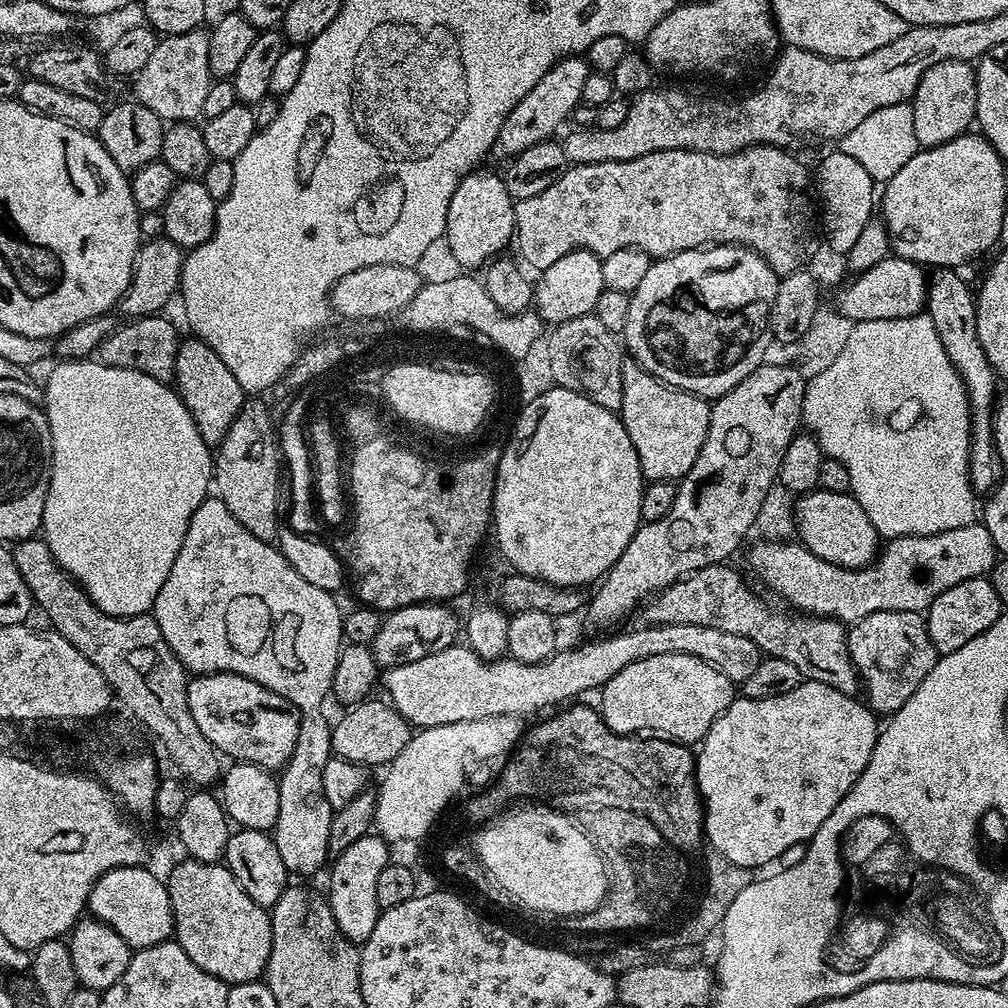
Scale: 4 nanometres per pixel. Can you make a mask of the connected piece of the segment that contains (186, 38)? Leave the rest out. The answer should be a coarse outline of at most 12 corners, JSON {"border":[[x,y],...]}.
{"border":[[203,27],[157,39],[136,103],[192,122],[213,82]]}

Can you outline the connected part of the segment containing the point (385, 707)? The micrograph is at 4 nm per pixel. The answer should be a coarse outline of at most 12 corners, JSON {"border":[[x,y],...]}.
{"border":[[383,699],[353,704],[333,723],[333,753],[391,764],[413,725]]}

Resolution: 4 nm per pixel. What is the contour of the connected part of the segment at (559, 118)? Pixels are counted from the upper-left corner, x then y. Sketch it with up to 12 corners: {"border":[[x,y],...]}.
{"border":[[583,55],[560,60],[508,112],[491,155],[551,140],[582,102]]}

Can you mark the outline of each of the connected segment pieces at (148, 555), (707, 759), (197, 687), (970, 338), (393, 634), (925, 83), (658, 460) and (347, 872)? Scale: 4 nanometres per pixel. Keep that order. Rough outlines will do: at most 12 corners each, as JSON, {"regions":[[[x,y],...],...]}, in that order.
{"regions":[[[95,358],[43,385],[43,540],[151,613],[213,449],[175,387]],[[804,680],[704,735],[704,835],[743,868],[811,840],[878,735]],[[233,672],[188,681],[190,714],[221,757],[283,769],[299,717]],[[931,269],[926,315],[968,391],[972,491],[1006,476],[992,429],[996,369],[971,288]],[[444,602],[387,613],[370,645],[381,669],[457,643]],[[943,60],[910,102],[919,147],[963,135],[976,115],[973,65]],[[622,366],[618,415],[645,481],[702,454],[704,397]],[[369,834],[333,859],[326,899],[358,946],[382,911],[389,841]]]}

